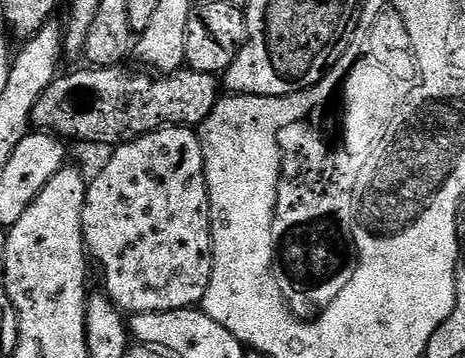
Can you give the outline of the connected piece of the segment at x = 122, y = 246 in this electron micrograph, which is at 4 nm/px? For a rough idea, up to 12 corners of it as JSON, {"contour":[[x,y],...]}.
{"contour":[[202,139],[120,144],[87,185],[83,247],[124,314],[202,305]]}

